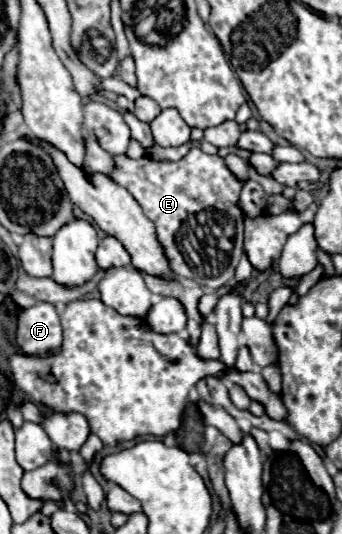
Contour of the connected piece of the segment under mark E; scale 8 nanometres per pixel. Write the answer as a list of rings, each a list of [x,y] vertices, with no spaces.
[[[192,147],[186,157],[172,163],[158,163],[150,157],[130,159],[126,155],[118,155],[116,167],[112,171],[112,179],[126,187],[134,199],[144,209],[146,217],[156,225],[158,239],[172,263],[172,271],[180,277],[192,279],[200,285],[218,289],[234,279],[234,271],[242,257],[242,241],[244,241],[244,217],[238,207],[242,183],[230,173],[224,159],[220,155],[208,155],[200,147]]]

